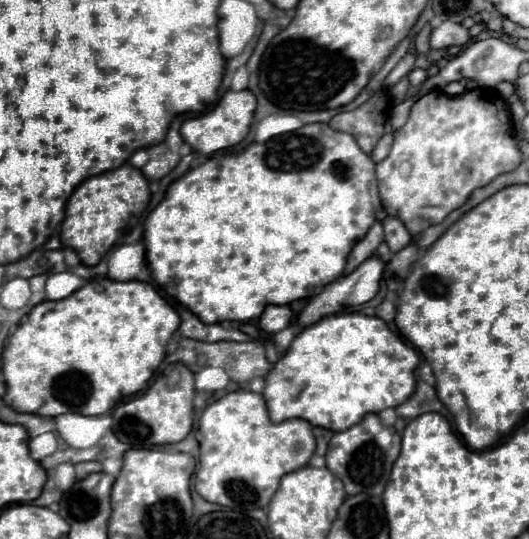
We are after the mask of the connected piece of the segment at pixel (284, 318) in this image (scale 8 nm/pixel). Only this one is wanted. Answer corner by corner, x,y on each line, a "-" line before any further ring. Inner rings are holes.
267,306
261,320
259,320
259,326
267,334
275,334
275,332
281,332
283,328
289,326
291,316
293,316
293,312
289,306

